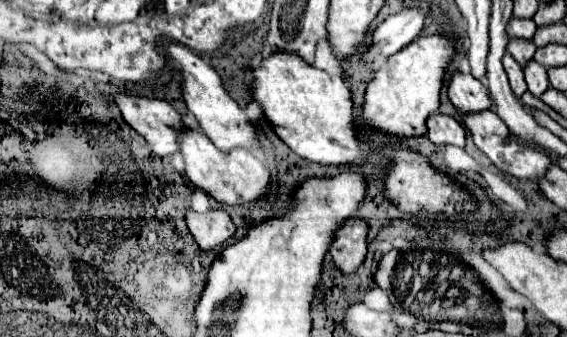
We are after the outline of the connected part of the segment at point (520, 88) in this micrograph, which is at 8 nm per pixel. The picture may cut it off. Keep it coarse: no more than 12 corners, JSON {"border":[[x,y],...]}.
{"border":[[509,53],[503,67],[515,97],[527,91],[523,69]]}

